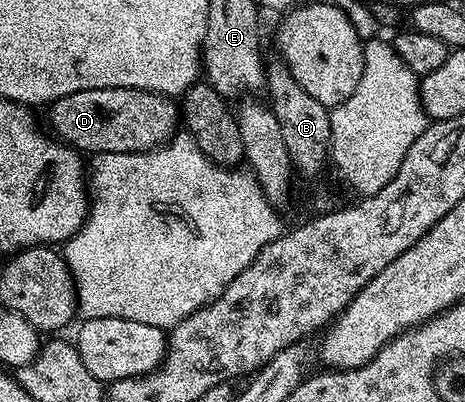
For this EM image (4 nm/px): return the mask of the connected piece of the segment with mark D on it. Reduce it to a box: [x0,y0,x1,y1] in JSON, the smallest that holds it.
[46,88,182,154]

